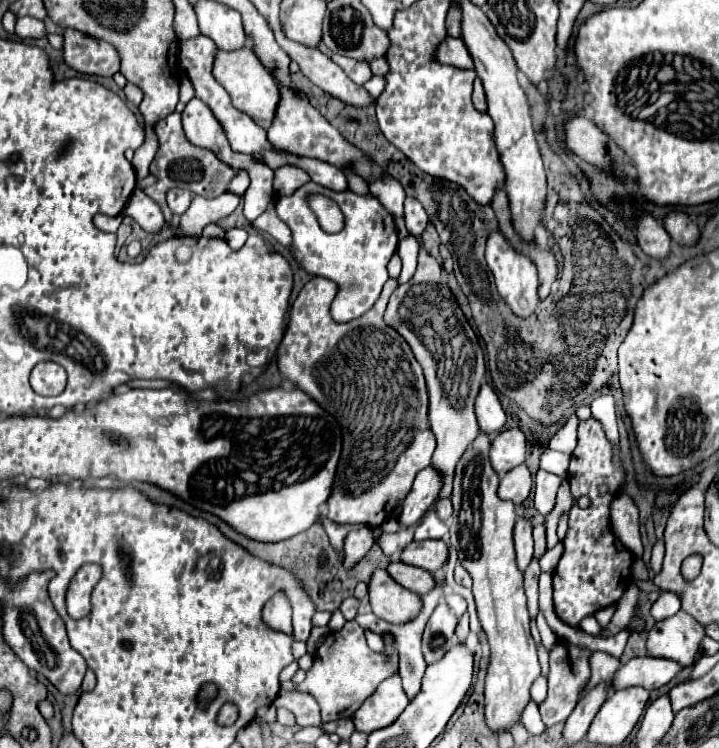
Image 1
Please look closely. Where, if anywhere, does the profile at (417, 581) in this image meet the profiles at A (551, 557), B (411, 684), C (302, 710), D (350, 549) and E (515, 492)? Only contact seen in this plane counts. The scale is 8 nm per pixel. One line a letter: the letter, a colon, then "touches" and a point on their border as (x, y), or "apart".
A: apart
B: touches (432, 586)
C: apart
D: apart
E: apart

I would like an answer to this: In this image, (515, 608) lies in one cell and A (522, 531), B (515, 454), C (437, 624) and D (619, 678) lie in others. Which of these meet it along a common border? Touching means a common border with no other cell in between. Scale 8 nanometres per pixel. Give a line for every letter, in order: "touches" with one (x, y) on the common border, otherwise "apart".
A: touches (514, 546)
B: touches (490, 461)
C: apart
D: apart

